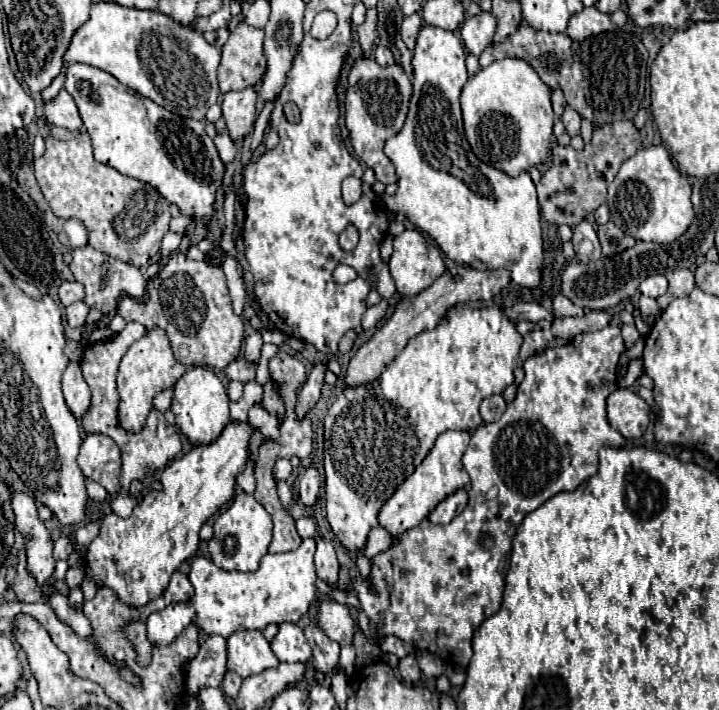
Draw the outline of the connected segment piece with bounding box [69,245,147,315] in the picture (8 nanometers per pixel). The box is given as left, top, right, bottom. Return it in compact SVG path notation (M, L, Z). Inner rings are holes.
M91 245L87 247L81 247L81 249L75 249L73 251L73 261L71 261L71 273L75 275L75 279L85 287L85 305L89 309L97 309L101 311L103 315L109 315L119 299L123 295L129 295L137 301L145 301L147 293L145 293L145 279L141 275L141 271L135 267L135 265L129 265L125 261L119 261L111 255L105 255L97 249L93 249Z

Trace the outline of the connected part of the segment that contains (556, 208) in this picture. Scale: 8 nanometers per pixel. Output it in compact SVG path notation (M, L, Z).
M619 121L595 129L591 143L587 143L583 151L553 145L553 165L537 185L543 217L555 225L575 227L577 223L581 223L589 213L605 203L607 185L615 179L621 163L635 155L641 147L643 139L633 121Z

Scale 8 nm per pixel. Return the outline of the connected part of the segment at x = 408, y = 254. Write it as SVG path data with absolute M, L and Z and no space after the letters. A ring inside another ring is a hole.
M405 229L393 241L393 253L389 257L389 269L391 269L391 277L395 281L397 293L401 297L413 297L419 291L431 287L433 281L445 273L445 263L443 263L443 255L441 255L437 245L431 245L417 229Z

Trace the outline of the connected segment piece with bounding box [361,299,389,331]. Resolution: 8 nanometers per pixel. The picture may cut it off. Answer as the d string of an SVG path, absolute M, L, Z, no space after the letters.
M383 299L381 303L377 303L377 305L373 305L373 307L369 307L367 311L365 311L365 315L363 315L363 329L365 331L369 331L369 329L373 329L381 319L383 319L383 315L385 315L385 311L388 308L387 300Z

